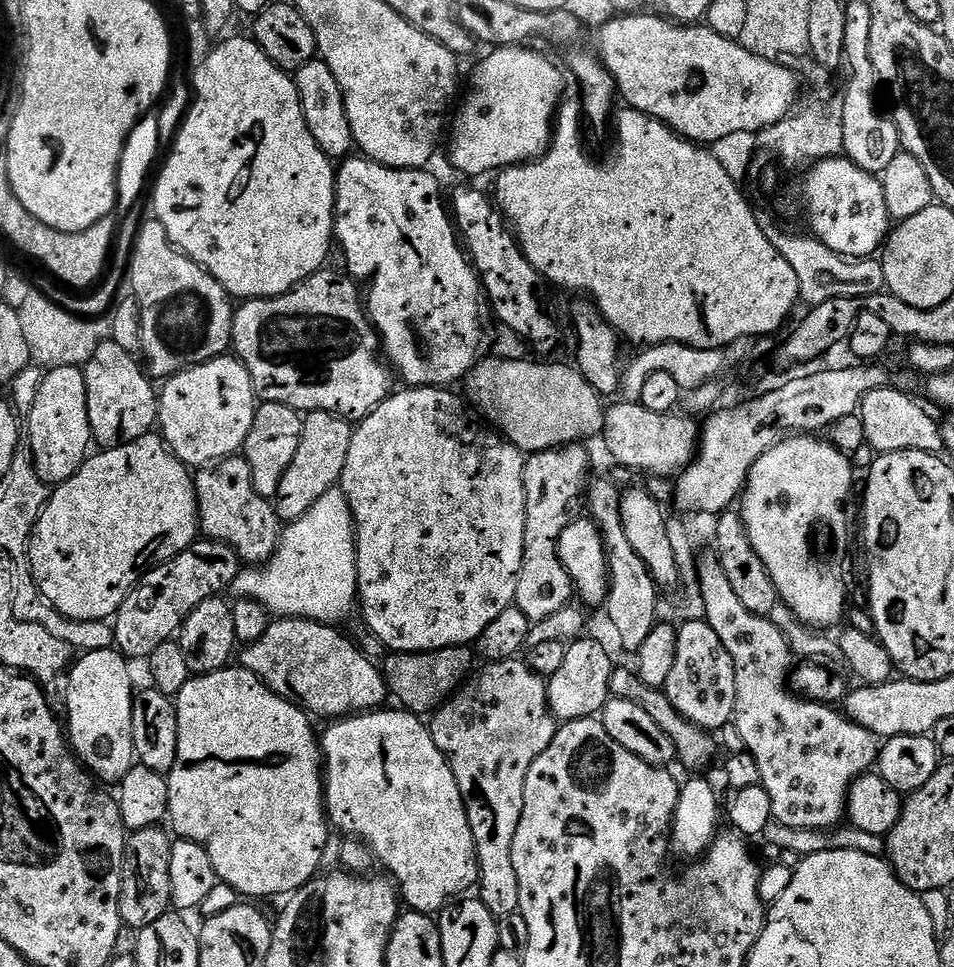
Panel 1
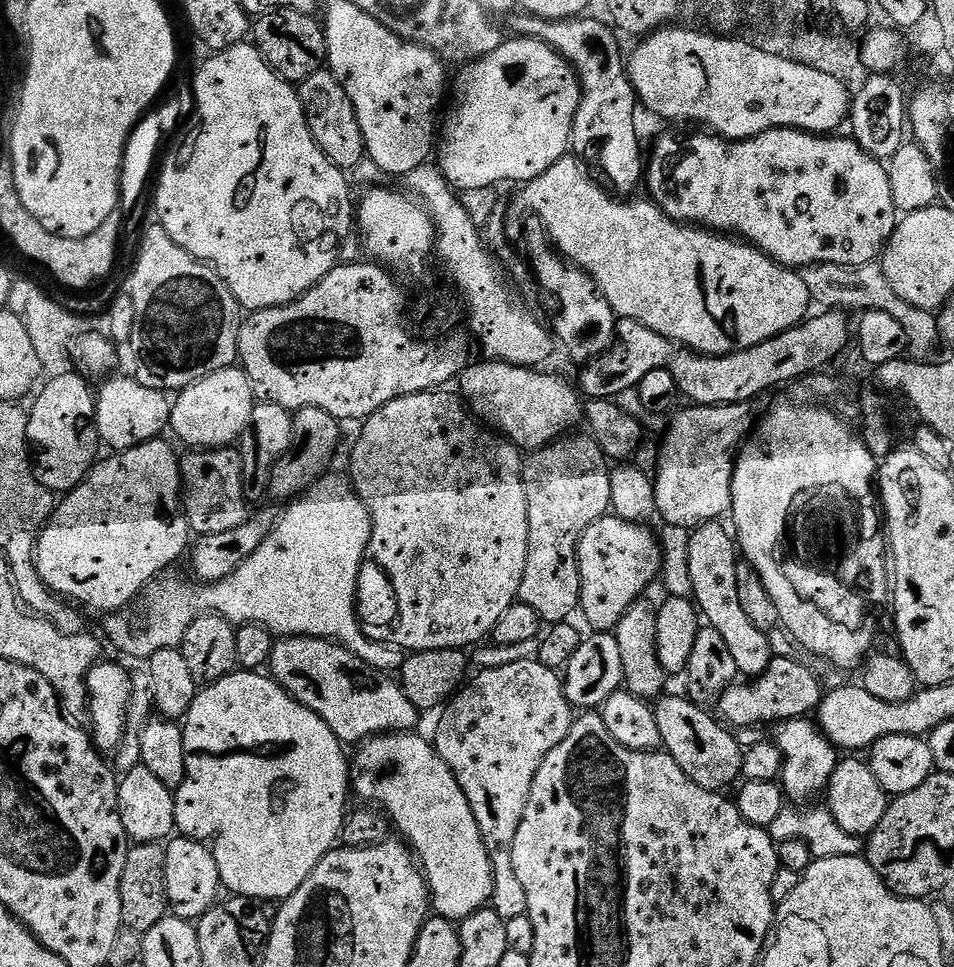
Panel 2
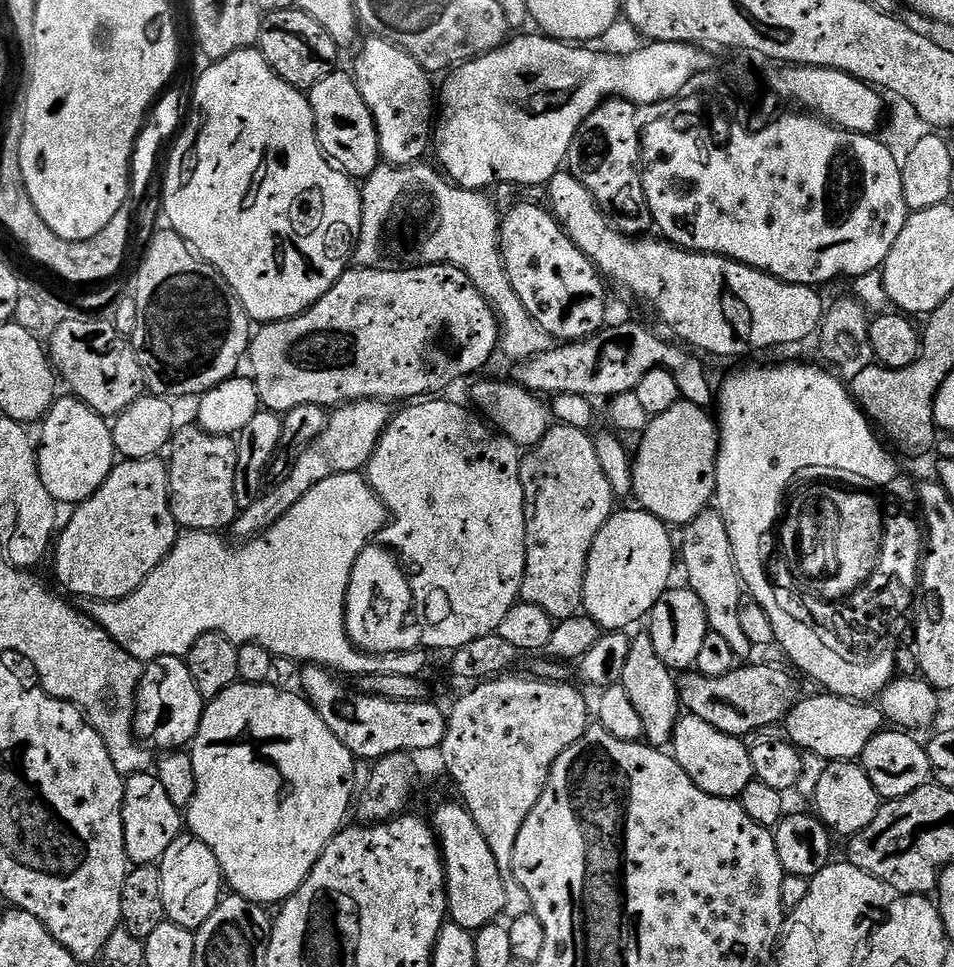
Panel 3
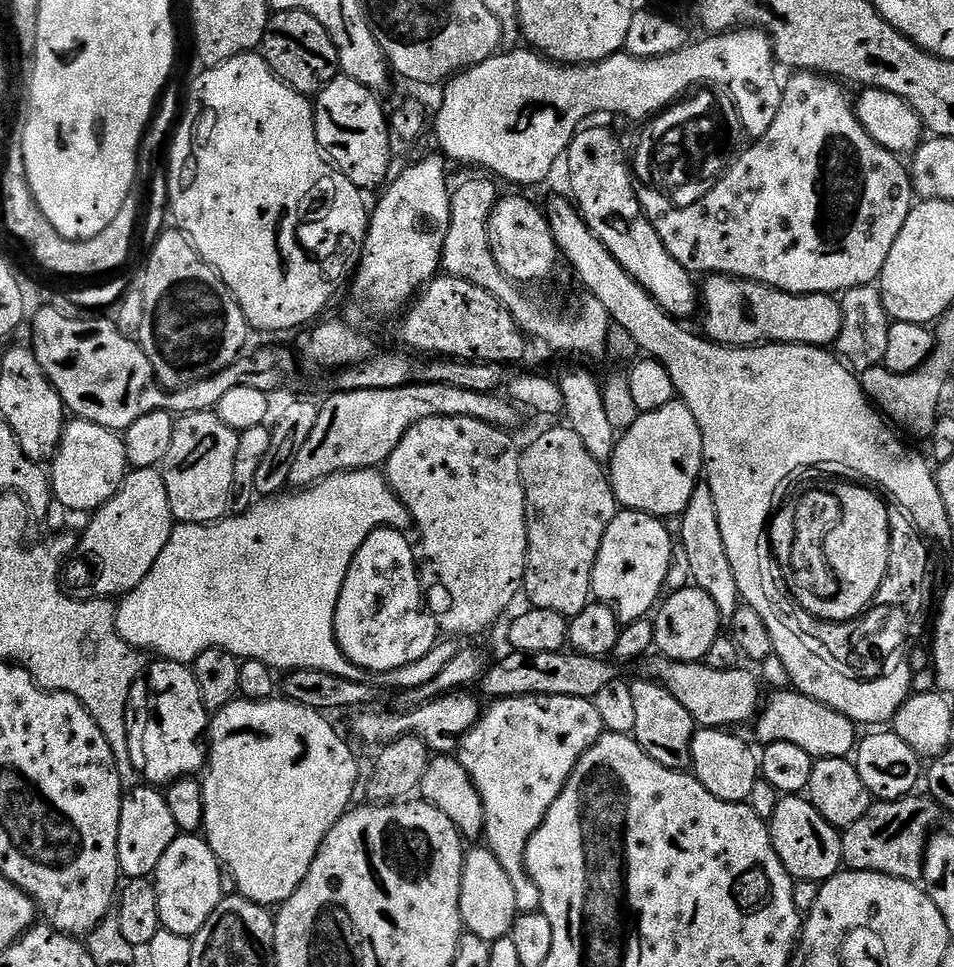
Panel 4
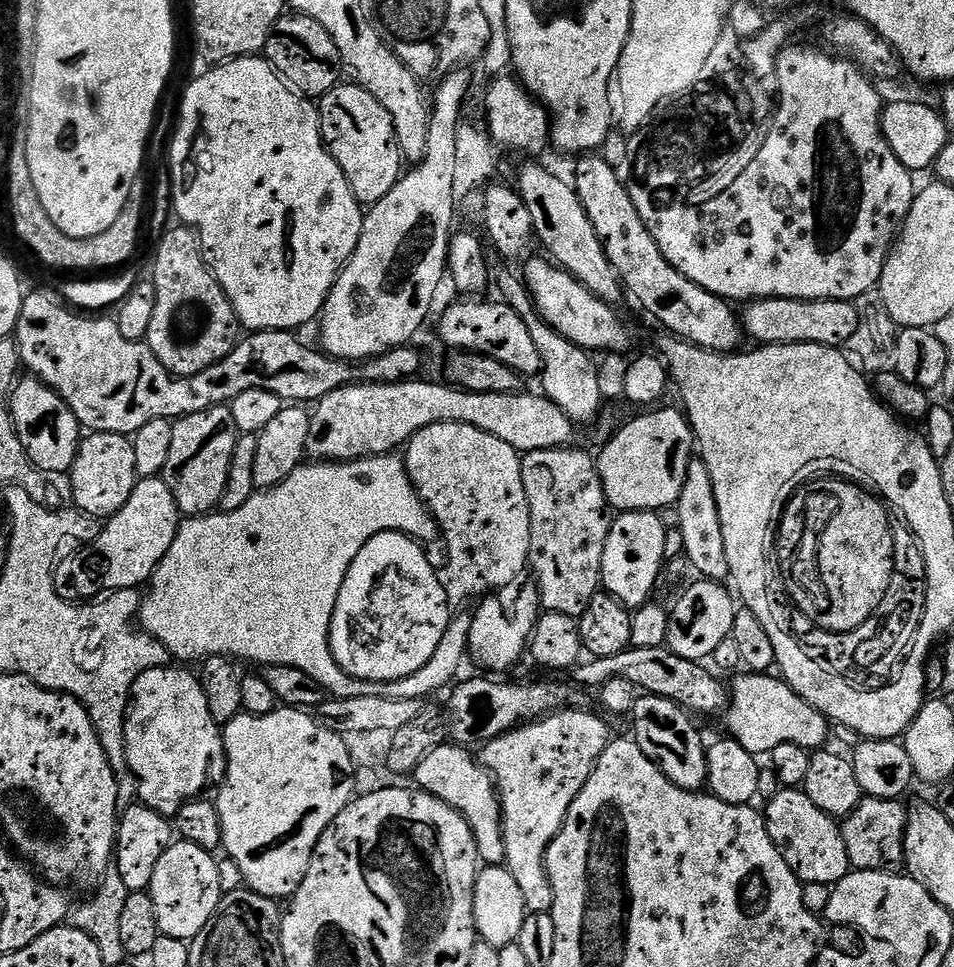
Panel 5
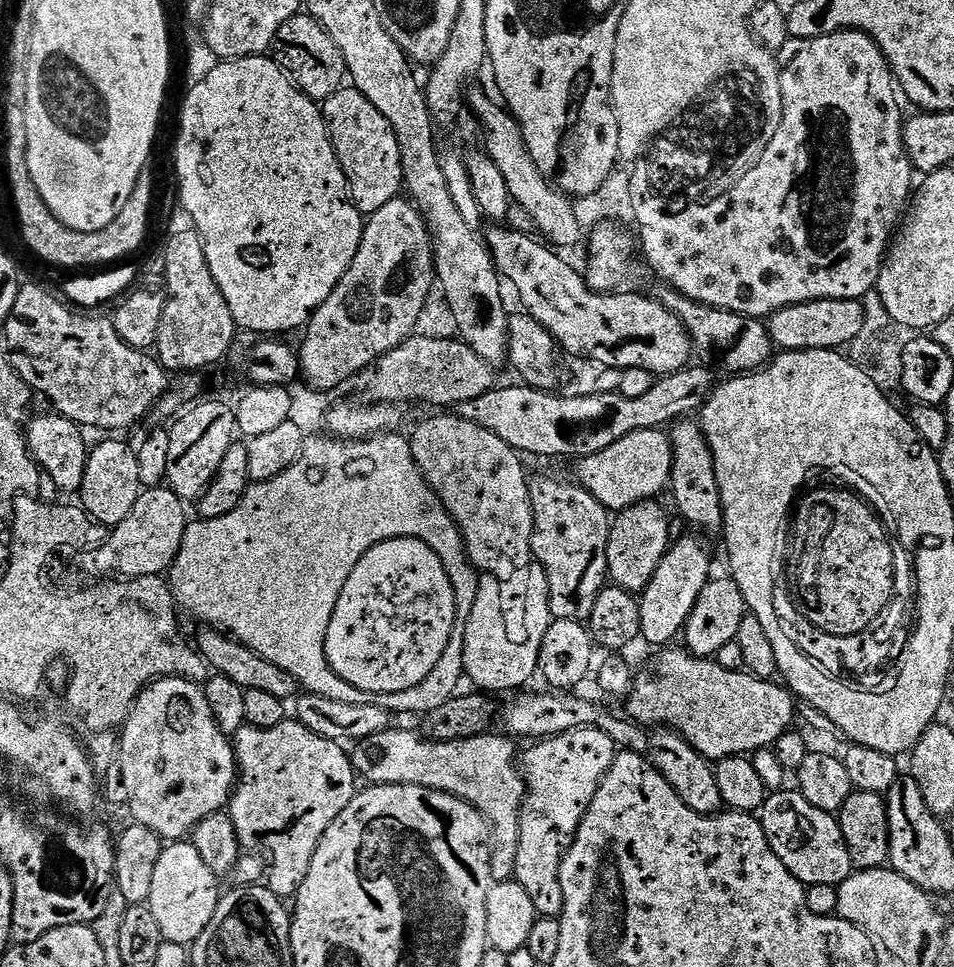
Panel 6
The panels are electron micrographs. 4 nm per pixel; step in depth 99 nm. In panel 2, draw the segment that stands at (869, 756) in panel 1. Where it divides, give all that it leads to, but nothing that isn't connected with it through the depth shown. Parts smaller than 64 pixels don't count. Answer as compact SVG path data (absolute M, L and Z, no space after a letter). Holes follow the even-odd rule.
M720 522L701 524L699 528L691 533L689 538L691 599L694 601L701 617L706 621L707 627L718 630L718 634L722 634L722 639L726 642L730 655L734 657L734 666L737 673L744 678L759 678L768 669L768 663L773 658L768 645L769 633L758 630L754 626L754 622L750 622L750 618L746 618L745 612L742 611L742 605L738 603L738 574L736 571L742 562L742 557L738 551L738 545L733 533L727 527L724 529L722 525L723 523ZM808 718L783 721L775 725L774 732L776 732L776 737L774 737L776 749L780 751L784 759L779 783L784 789L785 797L796 806L811 805L815 801L812 800L815 796L825 795L838 763L838 749Z

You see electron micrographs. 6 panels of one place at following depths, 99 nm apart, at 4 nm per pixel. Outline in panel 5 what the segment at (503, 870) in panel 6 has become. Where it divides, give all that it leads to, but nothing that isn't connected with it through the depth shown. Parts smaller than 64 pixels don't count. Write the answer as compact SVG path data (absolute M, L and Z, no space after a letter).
M456 742L440 744L422 762L414 773L415 787L422 792L429 792L434 798L446 802L466 818L478 846L481 865L500 866L506 858L504 841L504 815L500 809L500 794L492 773L480 763L475 755L467 752L467 747Z

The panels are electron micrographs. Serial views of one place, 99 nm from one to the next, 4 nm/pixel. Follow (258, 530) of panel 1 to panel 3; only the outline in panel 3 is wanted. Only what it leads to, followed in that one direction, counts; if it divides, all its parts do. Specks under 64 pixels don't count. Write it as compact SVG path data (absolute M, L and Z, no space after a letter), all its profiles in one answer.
M199 426L193 428L181 427L173 435L170 445L172 457L167 457L168 490L170 493L170 506L181 529L193 532L223 533L231 529L236 521L236 499L234 498L234 474L236 473L236 446L237 441L231 436L215 436L205 432Z

